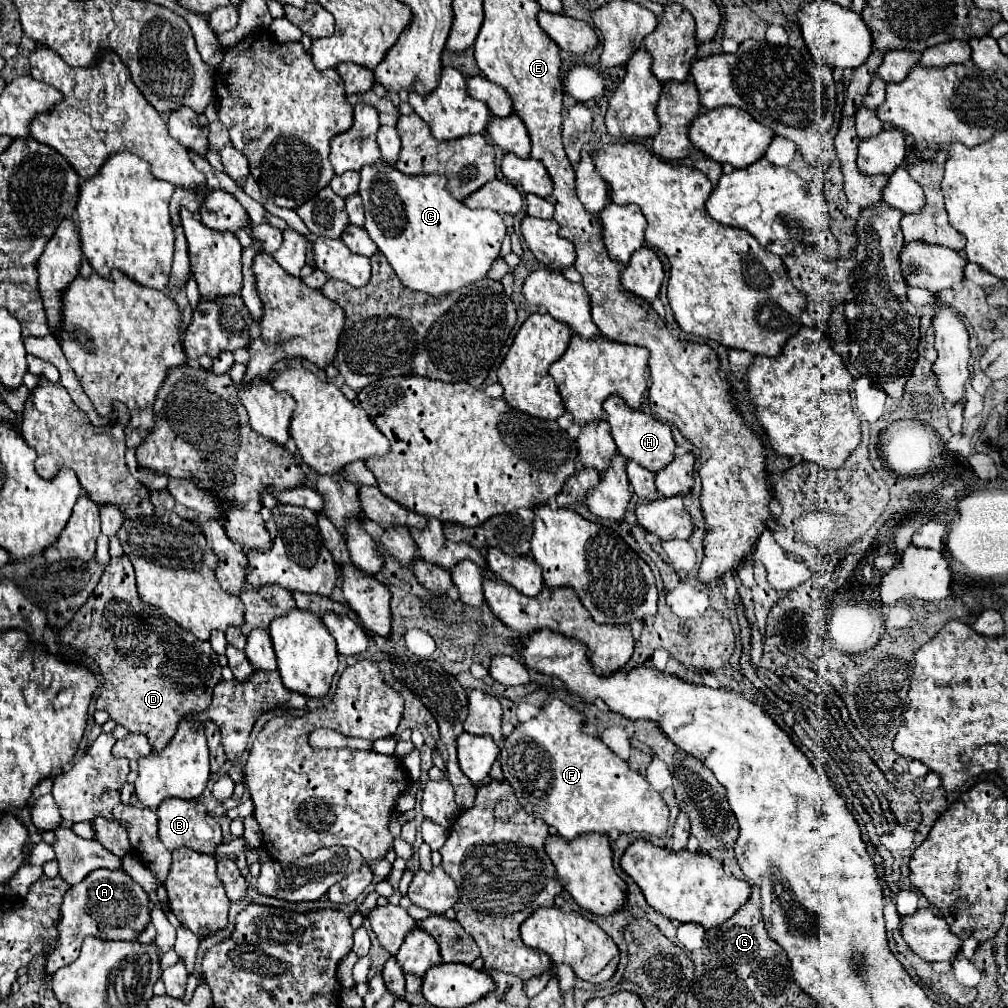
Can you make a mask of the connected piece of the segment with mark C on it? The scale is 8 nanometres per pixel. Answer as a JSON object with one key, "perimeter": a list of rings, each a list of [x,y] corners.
{"perimeter":[[[385,160],[363,166],[359,174],[365,230],[409,290],[449,294],[467,282],[483,278],[491,262],[499,258],[499,248],[507,234],[505,222],[493,210],[471,210],[453,198],[443,174],[407,176]]]}

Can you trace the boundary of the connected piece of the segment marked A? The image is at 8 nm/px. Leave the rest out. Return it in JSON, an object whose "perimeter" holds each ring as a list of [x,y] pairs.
{"perimeter":[[[91,872],[83,882],[71,886],[65,894],[59,920],[59,946],[51,956],[47,956],[47,974],[55,974],[59,968],[77,960],[81,944],[87,936],[97,936],[105,940],[135,940],[149,922],[147,904],[149,898],[145,890],[127,872]]]}

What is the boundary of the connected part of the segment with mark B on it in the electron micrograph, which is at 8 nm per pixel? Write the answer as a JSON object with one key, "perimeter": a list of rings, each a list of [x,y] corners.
{"perimeter":[[[171,798],[159,804],[157,816],[159,816],[159,838],[169,850],[189,846],[193,850],[213,854],[215,846],[221,844],[221,826],[207,814],[207,808],[197,800],[183,802],[181,798]]]}

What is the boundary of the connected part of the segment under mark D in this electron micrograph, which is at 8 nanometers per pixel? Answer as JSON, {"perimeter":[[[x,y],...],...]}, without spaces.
{"perimeter":[[[127,556],[111,558],[91,598],[61,630],[61,642],[75,646],[79,652],[89,656],[93,664],[97,664],[103,686],[99,686],[95,706],[99,710],[107,710],[109,716],[129,732],[147,734],[153,750],[163,750],[161,746],[173,738],[179,716],[199,714],[209,708],[213,688],[221,680],[221,664],[211,644],[195,638],[191,632],[171,622],[171,618],[163,616],[155,606],[149,606],[139,598],[135,572]]]}

